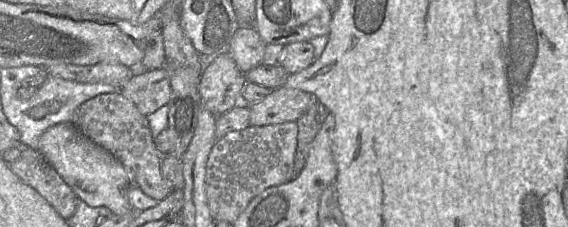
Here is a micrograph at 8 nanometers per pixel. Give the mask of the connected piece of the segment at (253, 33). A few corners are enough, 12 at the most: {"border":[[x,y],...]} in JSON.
{"border":[[239,27],[227,51],[247,73],[262,63],[265,46],[255,27]]}

